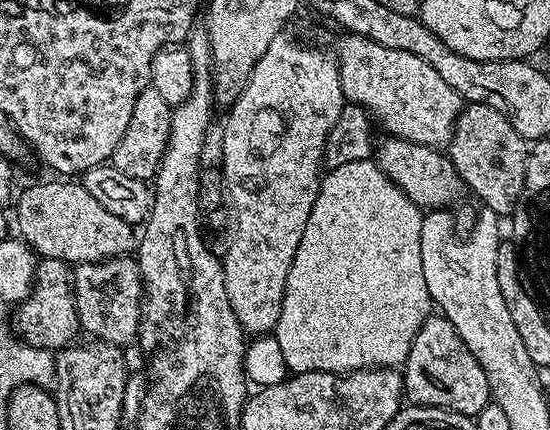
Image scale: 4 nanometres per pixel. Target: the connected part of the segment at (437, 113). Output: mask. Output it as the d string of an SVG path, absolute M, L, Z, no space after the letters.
M342 34L337 43L335 58L339 69L339 81L343 85L343 93L350 104L365 109L376 122L386 127L390 136L406 139L419 145L427 145L438 149L444 148L453 138L454 127L463 110L463 100L427 61L415 57L412 53L403 53L403 49L387 49L387 45L379 45L370 39L358 35Z

